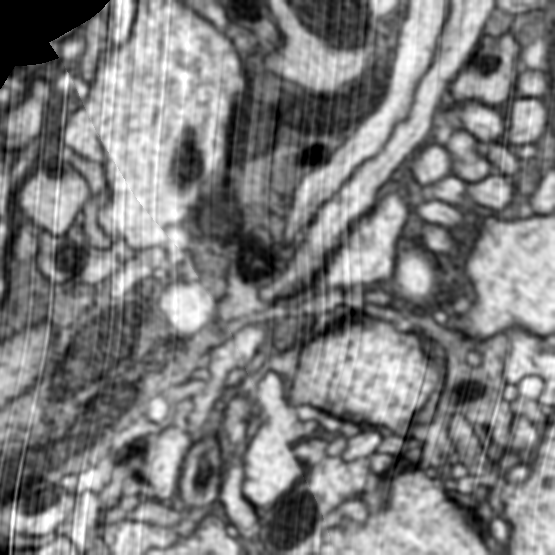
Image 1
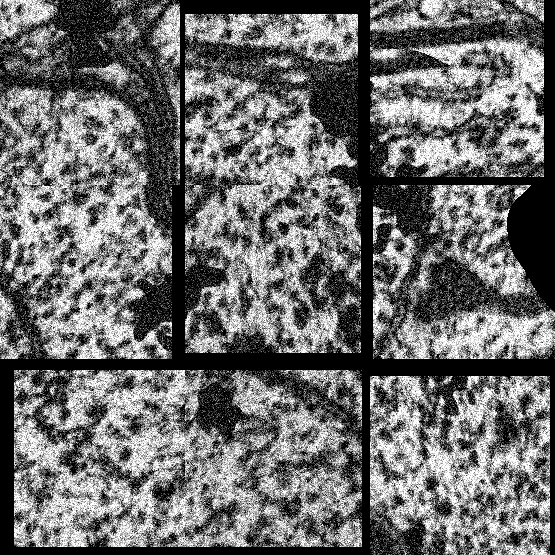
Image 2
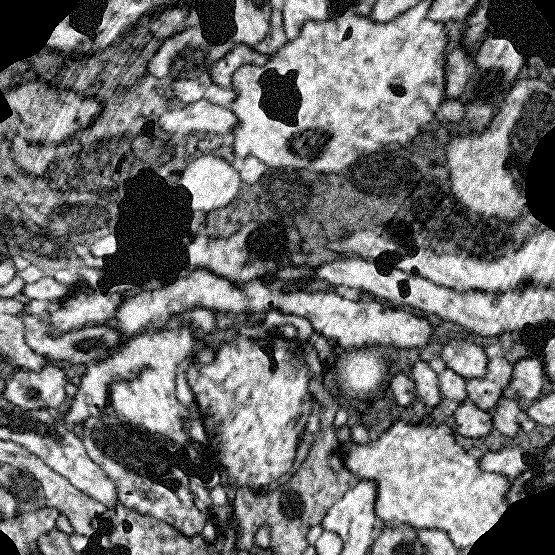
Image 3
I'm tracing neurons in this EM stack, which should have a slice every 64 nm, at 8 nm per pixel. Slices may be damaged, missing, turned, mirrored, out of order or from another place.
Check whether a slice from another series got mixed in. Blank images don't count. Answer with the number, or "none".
2

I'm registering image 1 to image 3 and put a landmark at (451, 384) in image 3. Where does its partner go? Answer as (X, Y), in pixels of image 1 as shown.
(451, 191)

